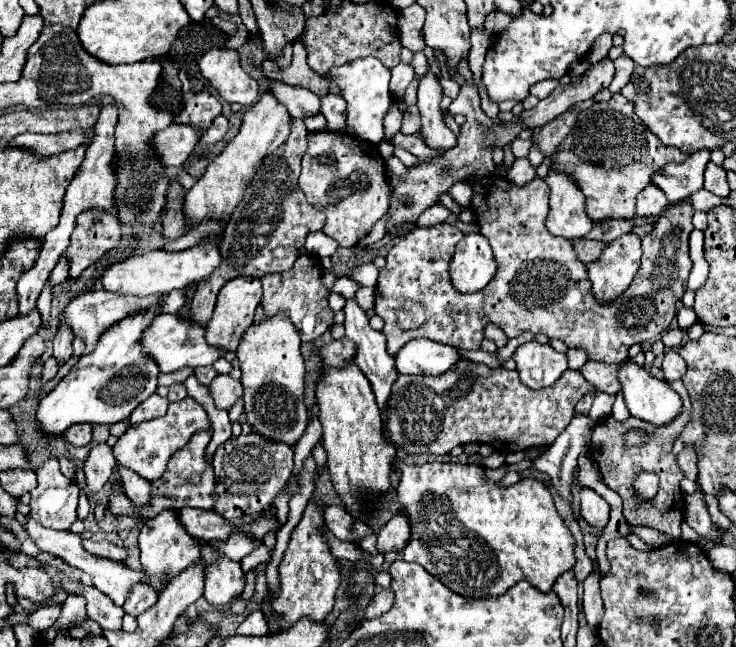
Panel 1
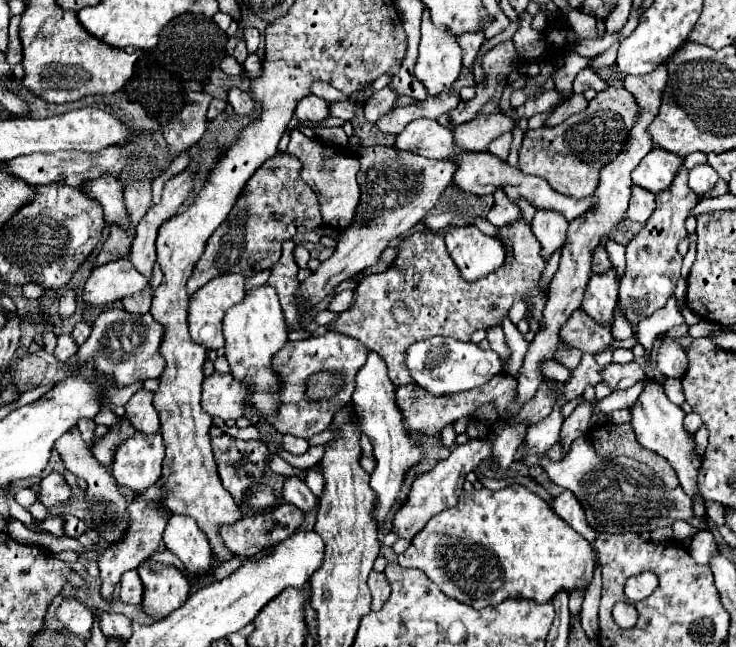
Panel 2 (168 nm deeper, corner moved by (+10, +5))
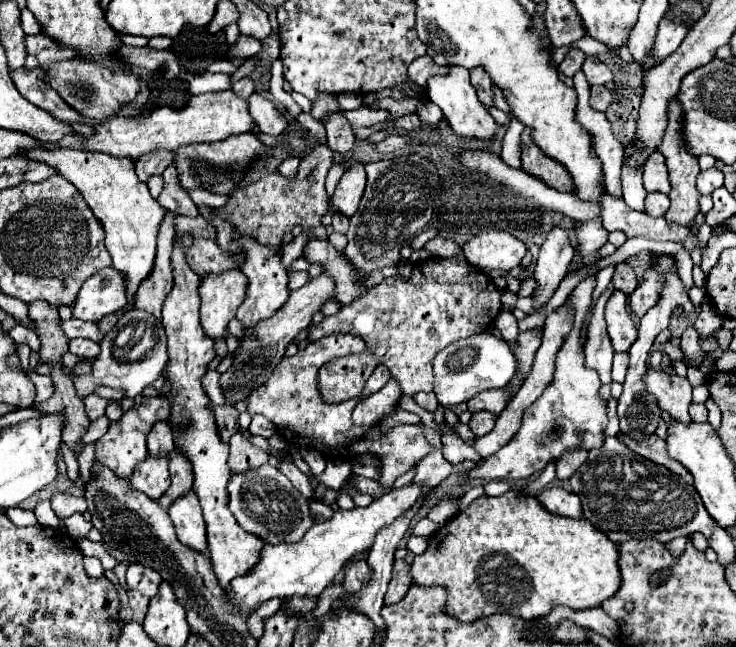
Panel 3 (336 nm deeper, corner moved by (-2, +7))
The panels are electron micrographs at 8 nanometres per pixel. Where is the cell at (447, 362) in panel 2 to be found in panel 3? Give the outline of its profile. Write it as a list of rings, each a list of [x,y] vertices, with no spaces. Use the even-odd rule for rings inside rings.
[[[488,333],[472,335],[466,339],[458,339],[440,353],[436,353],[434,393],[442,405],[456,405],[462,401],[470,401],[474,395],[486,389],[504,387],[512,379],[514,371],[516,371],[516,361],[504,339],[498,339]]]

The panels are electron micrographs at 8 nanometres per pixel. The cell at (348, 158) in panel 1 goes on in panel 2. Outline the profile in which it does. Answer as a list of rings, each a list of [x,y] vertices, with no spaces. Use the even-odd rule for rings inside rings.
[[[298,129],[290,131],[290,143],[288,143],[286,151],[302,161],[304,169],[302,169],[300,177],[318,195],[324,225],[328,225],[336,231],[342,231],[344,227],[350,227],[356,203],[360,201],[360,187],[358,187],[358,181],[356,181],[356,175],[358,175],[358,169],[360,169],[358,157],[354,153],[346,155],[346,151],[342,151],[340,147],[326,147],[316,137],[306,137]]]

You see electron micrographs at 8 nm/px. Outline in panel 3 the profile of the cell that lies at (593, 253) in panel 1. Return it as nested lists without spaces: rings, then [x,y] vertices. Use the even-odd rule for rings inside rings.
[[[618,263],[616,265],[616,271],[614,271],[614,277],[612,277],[612,285],[620,291],[624,291],[626,295],[630,295],[630,291],[636,289],[638,285],[638,279],[636,279],[636,273],[632,271],[632,267],[628,263]]]

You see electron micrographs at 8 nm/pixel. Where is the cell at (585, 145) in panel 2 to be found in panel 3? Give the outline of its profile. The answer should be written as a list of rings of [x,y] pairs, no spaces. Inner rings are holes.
[[[526,127],[522,133],[522,169],[528,169],[528,173],[534,173],[534,177],[548,181],[548,185],[556,189],[562,189],[568,193],[576,191],[576,185],[568,169],[556,159],[548,157],[542,149],[538,149],[538,145],[534,145],[530,127]]]

